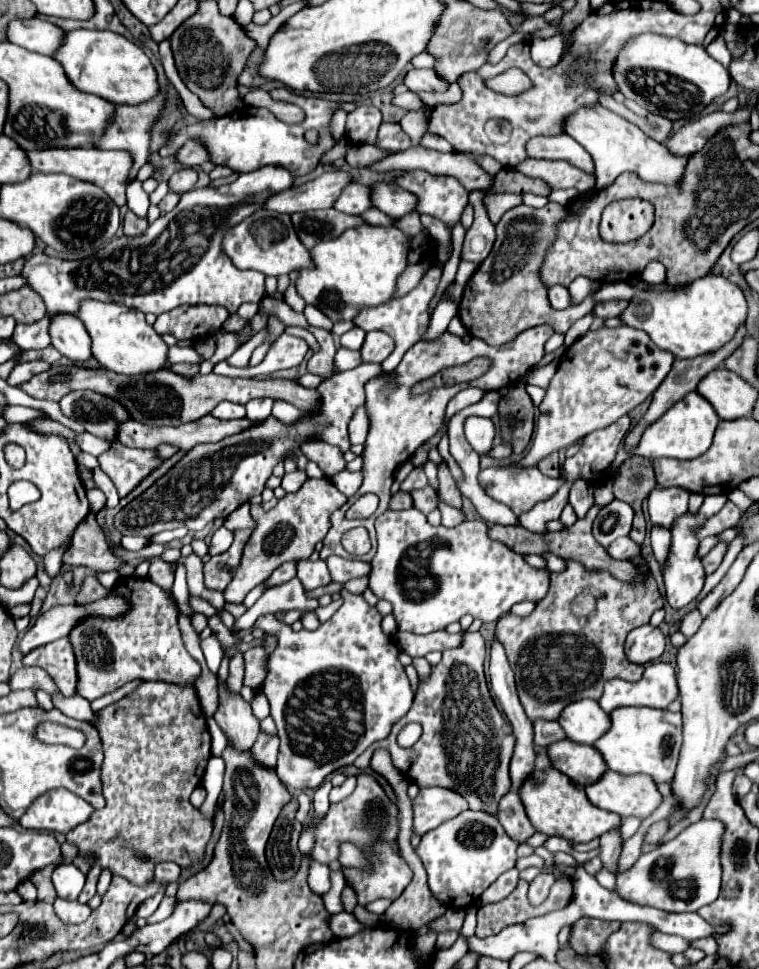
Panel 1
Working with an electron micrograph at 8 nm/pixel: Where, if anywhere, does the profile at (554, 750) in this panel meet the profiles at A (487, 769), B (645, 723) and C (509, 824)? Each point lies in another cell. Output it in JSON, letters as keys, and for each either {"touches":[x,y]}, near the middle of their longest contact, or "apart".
{"A":"apart","B":{"touches":[601,756]},"C":"apart"}

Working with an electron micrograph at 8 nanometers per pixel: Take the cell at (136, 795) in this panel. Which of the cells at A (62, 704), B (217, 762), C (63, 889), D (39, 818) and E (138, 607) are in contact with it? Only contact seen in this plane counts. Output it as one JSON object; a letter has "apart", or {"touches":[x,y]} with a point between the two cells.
{"A":{"touches":[95,717]},"B":{"touches":[206,767]},"C":{"touches":[83,887]},"D":{"touches":[81,823]},"E":{"touches":[170,683]}}

